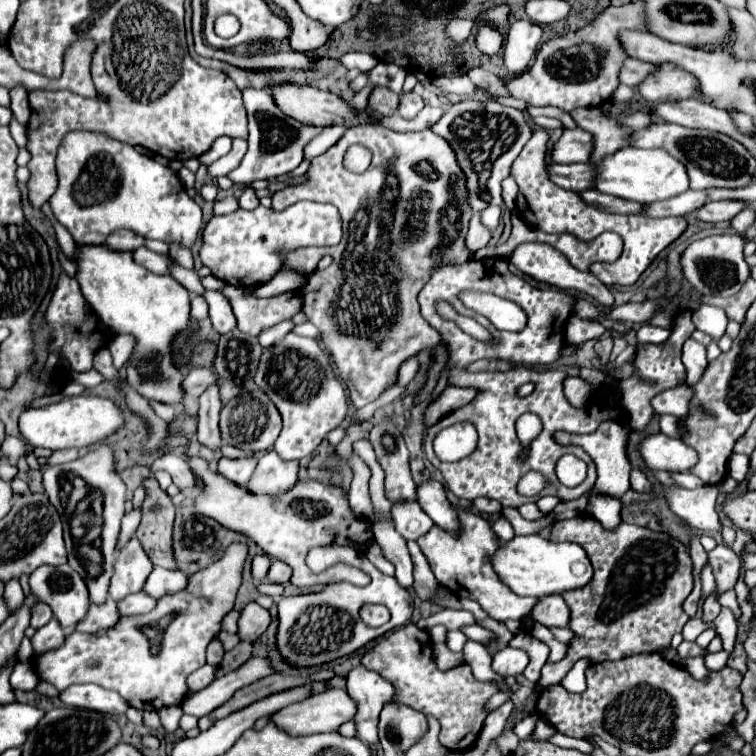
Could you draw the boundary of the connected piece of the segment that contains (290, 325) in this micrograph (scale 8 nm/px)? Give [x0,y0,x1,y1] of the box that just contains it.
[258,319,294,347]

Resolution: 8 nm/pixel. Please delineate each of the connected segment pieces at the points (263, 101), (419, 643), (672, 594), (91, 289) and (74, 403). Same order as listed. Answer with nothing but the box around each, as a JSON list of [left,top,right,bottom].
[[226,87,324,185],[362,623,492,751],[538,513,692,687],[76,247,190,405],[18,395,122,449]]

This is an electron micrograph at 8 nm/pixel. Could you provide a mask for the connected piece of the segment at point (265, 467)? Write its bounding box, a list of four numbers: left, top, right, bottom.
[246,449,298,495]

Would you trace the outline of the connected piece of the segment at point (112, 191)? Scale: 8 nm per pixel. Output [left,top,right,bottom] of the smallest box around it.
[48,131,202,249]

